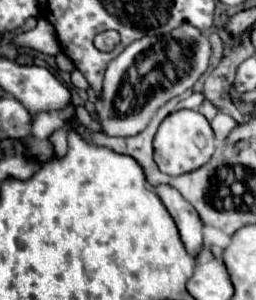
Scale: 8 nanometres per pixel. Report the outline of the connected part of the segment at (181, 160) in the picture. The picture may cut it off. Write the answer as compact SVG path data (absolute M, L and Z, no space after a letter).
M181 109L163 119L159 125L159 131L155 135L155 163L157 167L167 175L183 175L189 171L195 171L197 167L205 165L215 149L215 135L209 125L209 121L199 113L191 109Z

